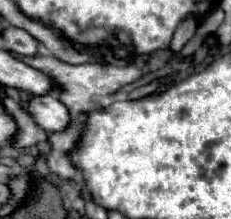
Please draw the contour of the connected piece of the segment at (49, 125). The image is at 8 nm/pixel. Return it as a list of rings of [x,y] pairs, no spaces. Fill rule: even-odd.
[[[44,95],[44,97],[30,97],[26,103],[22,103],[28,113],[34,117],[36,125],[52,131],[52,133],[60,133],[64,131],[70,123],[70,111],[66,109],[66,105],[62,105],[62,101],[54,95]]]

